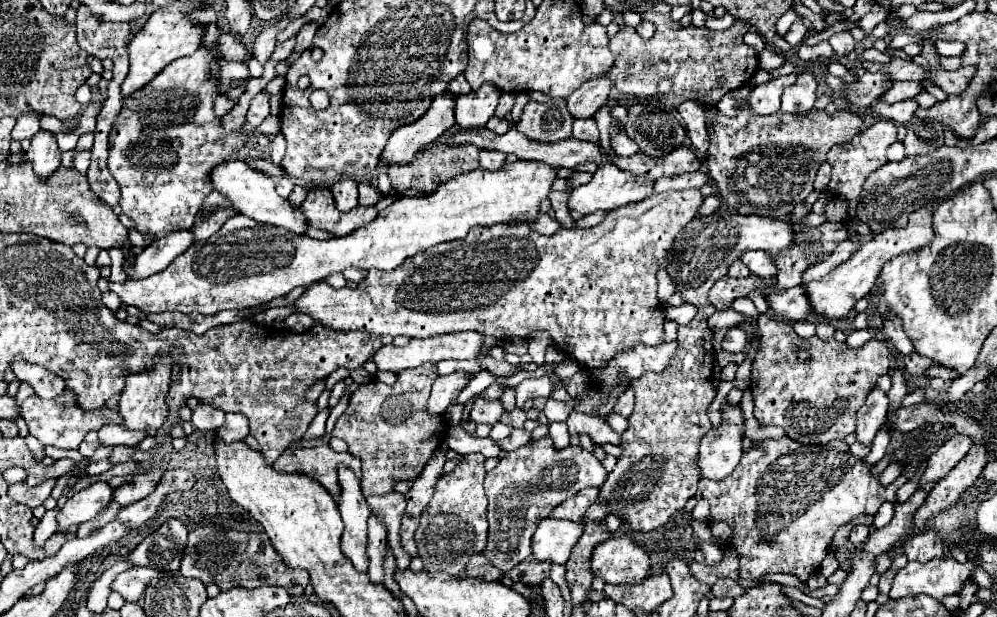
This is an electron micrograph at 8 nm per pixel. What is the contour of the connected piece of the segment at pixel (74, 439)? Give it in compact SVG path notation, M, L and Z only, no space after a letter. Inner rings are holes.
M65 388L58 397L54 399L40 399L38 395L30 395L20 405L22 417L30 429L30 435L34 435L44 445L52 445L58 449L78 449L84 435L88 431L98 431L100 427L108 423L122 423L122 417L118 415L118 407L102 407L94 411L84 411L76 404L76 395L70 389Z

